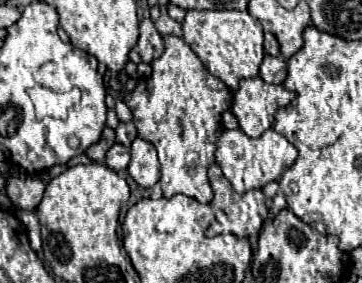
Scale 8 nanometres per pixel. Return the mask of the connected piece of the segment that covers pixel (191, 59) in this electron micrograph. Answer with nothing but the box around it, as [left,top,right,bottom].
[123,36,231,204]

